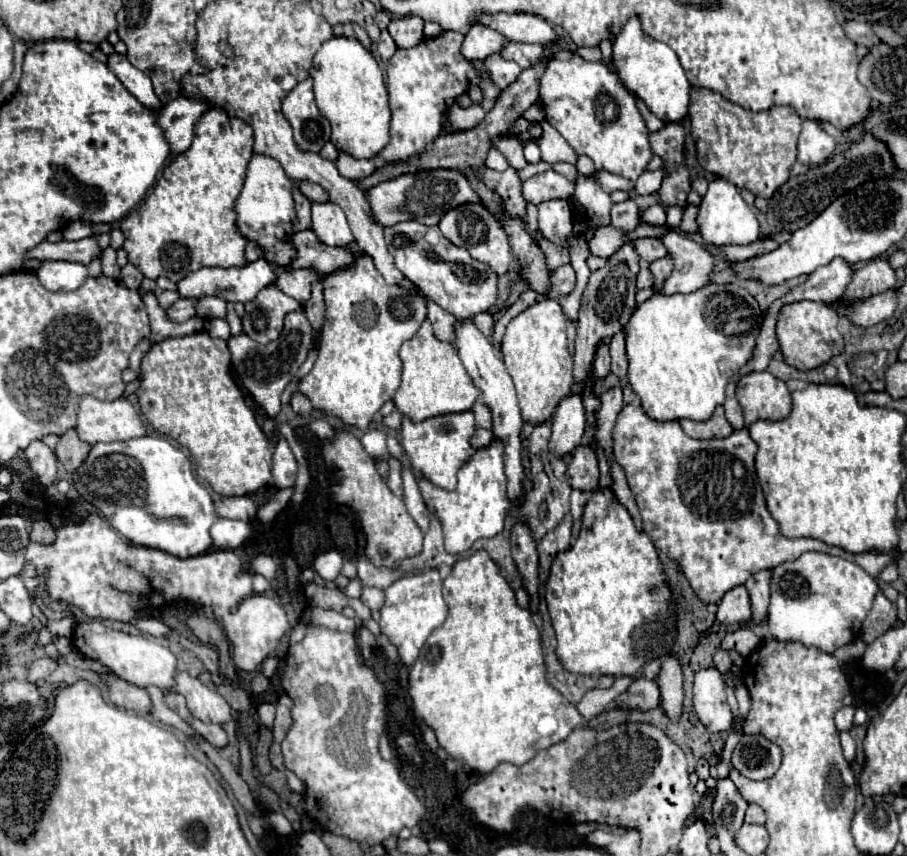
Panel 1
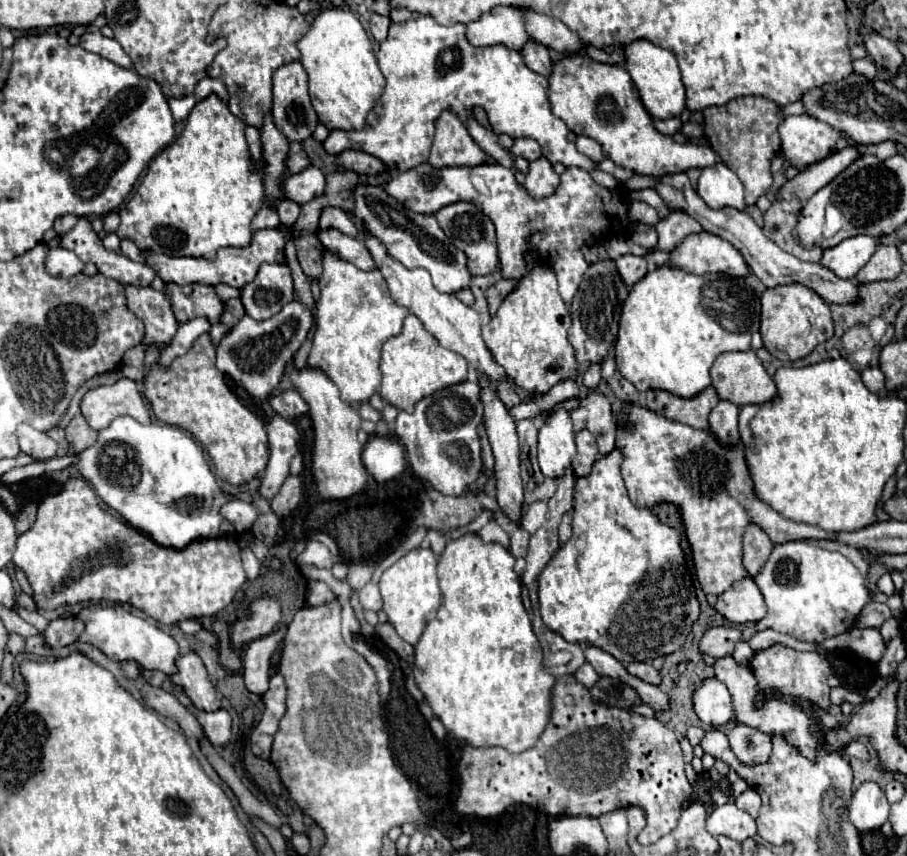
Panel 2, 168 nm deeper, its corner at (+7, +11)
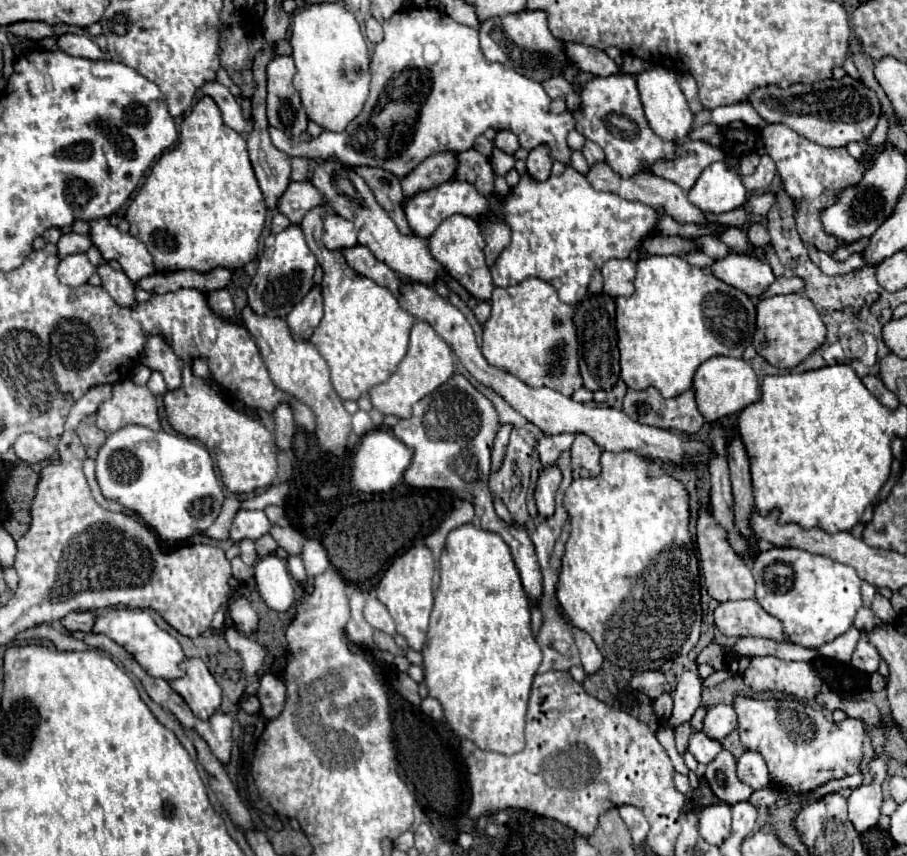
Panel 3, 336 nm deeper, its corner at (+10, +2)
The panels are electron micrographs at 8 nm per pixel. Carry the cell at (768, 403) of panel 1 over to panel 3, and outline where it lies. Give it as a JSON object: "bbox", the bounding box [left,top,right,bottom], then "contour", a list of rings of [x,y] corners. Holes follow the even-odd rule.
{"bbox":[694,356,760,422],"contour":[[[714,356],[706,360],[694,374],[694,392],[706,422],[716,422],[724,416],[742,412],[746,406],[760,402],[760,384],[752,366],[740,358]]]}

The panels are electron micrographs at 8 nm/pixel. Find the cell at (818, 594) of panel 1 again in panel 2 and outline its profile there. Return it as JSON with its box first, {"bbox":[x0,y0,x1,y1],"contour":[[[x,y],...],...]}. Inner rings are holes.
{"bbox":[743,541,871,643],"contour":[[[805,541],[775,545],[771,557],[753,581],[765,597],[767,615],[755,625],[747,625],[743,629],[743,641],[749,641],[757,631],[775,629],[799,641],[821,643],[851,629],[859,611],[871,599],[865,591],[863,575],[847,557]]]}

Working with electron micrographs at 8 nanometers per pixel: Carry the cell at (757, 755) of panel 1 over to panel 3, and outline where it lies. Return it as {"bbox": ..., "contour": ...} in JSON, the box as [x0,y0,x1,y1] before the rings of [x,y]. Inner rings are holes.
{"bbox":[736,750,770,790],"contour":[[[746,750],[736,760],[736,774],[738,774],[740,782],[752,786],[754,790],[760,790],[766,784],[770,784],[770,774],[768,774],[766,762],[764,762],[764,758],[758,752]]]}

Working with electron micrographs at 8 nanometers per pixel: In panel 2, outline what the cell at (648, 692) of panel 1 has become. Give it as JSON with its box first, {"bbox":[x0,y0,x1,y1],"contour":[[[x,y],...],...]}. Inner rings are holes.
{"bbox":[627,663,661,685],"contour":[[[629,663],[629,665],[627,665],[627,671],[629,671],[633,677],[639,677],[641,681],[651,683],[651,685],[659,685],[659,681],[661,681],[659,671],[657,671],[651,663]]]}

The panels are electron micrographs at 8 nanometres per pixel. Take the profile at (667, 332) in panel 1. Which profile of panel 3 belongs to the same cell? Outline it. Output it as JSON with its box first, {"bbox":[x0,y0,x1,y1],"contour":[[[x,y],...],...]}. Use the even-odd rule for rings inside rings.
{"bbox":[616,256,756,398],"contour":[[[648,256],[644,260],[638,260],[636,262],[636,268],[638,268],[638,274],[636,274],[636,280],[634,280],[634,294],[628,296],[628,298],[616,298],[616,330],[618,330],[618,350],[620,350],[620,378],[626,382],[628,388],[632,390],[646,390],[648,386],[654,386],[658,388],[658,392],[664,396],[664,398],[674,398],[674,396],[680,396],[684,394],[686,390],[692,388],[692,380],[694,380],[694,372],[698,370],[698,366],[702,362],[706,362],[708,358],[712,356],[732,356],[732,358],[742,358],[744,350],[752,344],[752,338],[754,338],[754,330],[756,330],[756,306],[754,302],[744,294],[740,292],[738,288],[734,286],[728,286],[724,282],[720,282],[718,278],[714,278],[712,274],[708,274],[706,270],[702,268],[694,268],[690,266],[686,260],[682,260],[680,256]]]}

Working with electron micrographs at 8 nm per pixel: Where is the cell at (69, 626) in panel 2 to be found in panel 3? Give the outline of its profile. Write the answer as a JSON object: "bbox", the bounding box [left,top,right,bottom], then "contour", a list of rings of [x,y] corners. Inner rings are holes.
{"bbox":[60,612,94,632],"contour":[[[72,612],[60,620],[66,632],[92,632],[94,616],[90,612]]]}

